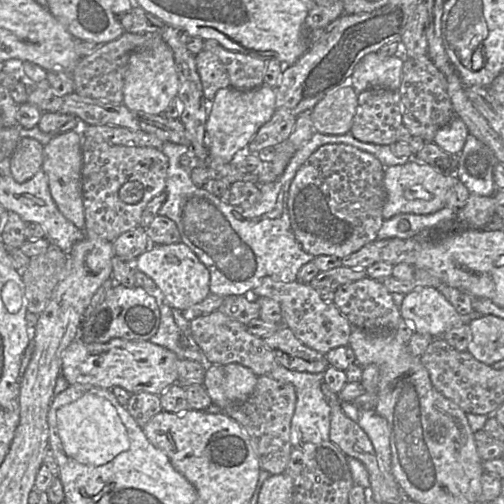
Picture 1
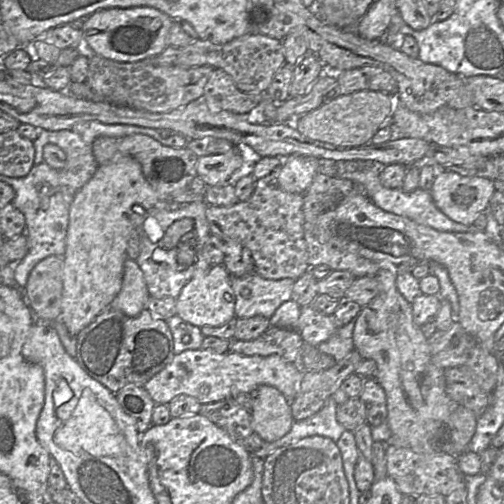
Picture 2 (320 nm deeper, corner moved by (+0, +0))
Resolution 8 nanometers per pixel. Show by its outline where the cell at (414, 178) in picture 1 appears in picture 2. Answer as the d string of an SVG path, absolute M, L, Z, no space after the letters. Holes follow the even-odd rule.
M437 172L430 195L445 216L470 226L487 208L495 191L493 182L484 176L462 177L453 172Z

